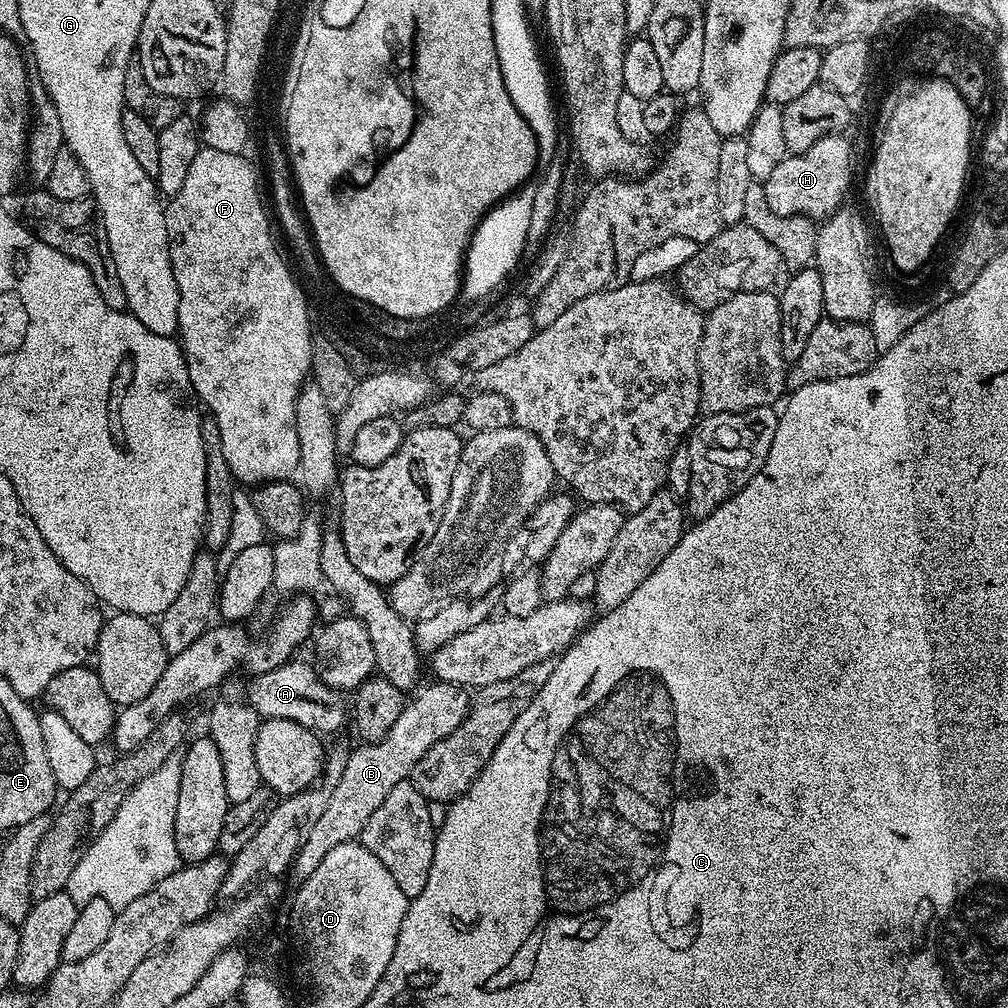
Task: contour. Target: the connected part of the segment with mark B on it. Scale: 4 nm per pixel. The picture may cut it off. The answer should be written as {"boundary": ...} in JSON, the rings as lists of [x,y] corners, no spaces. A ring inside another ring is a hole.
{"boundary":[[[431,683],[422,690],[420,688],[412,697],[417,696],[413,700],[411,697],[405,703],[402,714],[398,714],[398,722],[394,722],[394,726],[390,726],[390,734],[386,734],[386,738],[373,744],[361,743],[360,748],[351,749],[348,752],[346,770],[342,770],[342,778],[338,778],[338,786],[334,786],[334,794],[330,794],[330,802],[326,805],[326,811],[322,814],[322,818],[318,818],[314,830],[306,837],[306,842],[300,848],[300,853],[294,861],[294,873],[296,872],[297,881],[304,880],[312,874],[318,868],[318,862],[322,862],[322,858],[326,858],[326,854],[330,854],[330,850],[334,850],[334,846],[356,840],[366,826],[366,822],[370,822],[370,814],[374,814],[374,810],[378,810],[378,806],[382,806],[386,794],[390,794],[390,790],[394,790],[394,786],[398,786],[398,782],[411,777],[414,766],[418,766],[422,754],[426,754],[426,750],[430,750],[430,746],[434,746],[434,742],[438,742],[446,734],[453,732],[468,717],[470,696],[461,685]]]}

